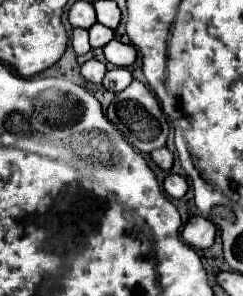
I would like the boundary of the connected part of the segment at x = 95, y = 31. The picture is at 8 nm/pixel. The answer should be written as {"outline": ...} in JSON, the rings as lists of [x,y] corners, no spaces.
{"outline":[[[94,24],[90,28],[90,46],[92,48],[102,48],[106,46],[110,40],[114,38],[114,30],[102,26],[102,24]]]}

